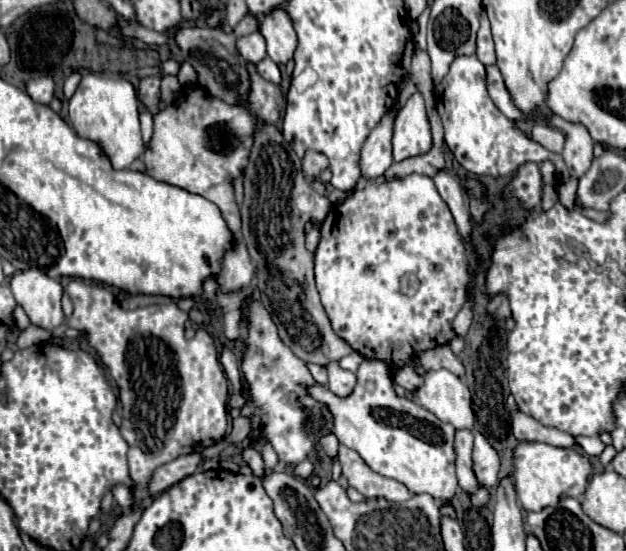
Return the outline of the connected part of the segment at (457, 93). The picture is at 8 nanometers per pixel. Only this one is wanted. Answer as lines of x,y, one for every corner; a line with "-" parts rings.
457,56
457,60
453,60
447,76
435,86
435,100
445,128
445,144
467,172
477,176
509,176
525,162
539,164
549,160
555,164
557,180
569,178
567,166
557,152
549,152
541,144
533,142
495,108
487,94
485,66
477,60
477,56

